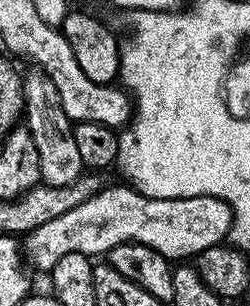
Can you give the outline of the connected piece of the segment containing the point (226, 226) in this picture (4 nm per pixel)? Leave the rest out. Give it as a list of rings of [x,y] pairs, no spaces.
[[[122,184],[116,189],[103,188],[92,199],[88,199],[80,207],[72,207],[72,211],[64,211],[60,219],[52,219],[52,223],[44,223],[44,227],[36,227],[24,237],[24,257],[38,269],[49,271],[64,259],[69,253],[109,254],[112,247],[120,243],[144,243],[144,247],[152,247],[152,251],[160,251],[171,263],[181,262],[183,259],[193,259],[200,251],[208,251],[208,247],[223,244],[229,238],[232,227],[232,211],[228,203],[215,197],[185,197],[184,199],[156,199],[146,197],[129,184]]]

